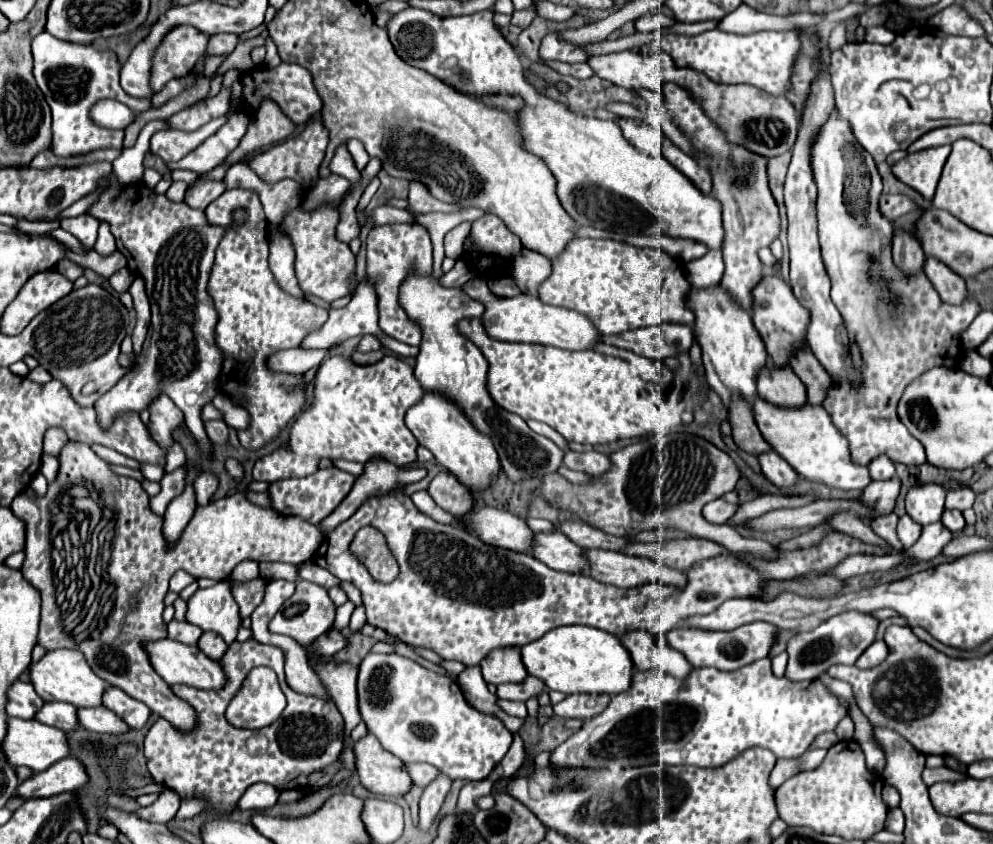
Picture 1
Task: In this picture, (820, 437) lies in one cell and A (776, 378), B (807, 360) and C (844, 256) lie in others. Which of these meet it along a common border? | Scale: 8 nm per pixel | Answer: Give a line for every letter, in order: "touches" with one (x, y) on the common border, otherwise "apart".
A: touches (780, 406)
B: touches (814, 405)
C: touches (844, 437)

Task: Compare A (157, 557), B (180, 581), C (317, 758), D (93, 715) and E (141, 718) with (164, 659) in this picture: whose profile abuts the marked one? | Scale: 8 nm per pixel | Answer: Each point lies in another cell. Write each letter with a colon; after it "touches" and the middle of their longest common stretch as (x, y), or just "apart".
A: touches (152, 664)
B: apart
C: touches (207, 689)
D: apart
E: apart

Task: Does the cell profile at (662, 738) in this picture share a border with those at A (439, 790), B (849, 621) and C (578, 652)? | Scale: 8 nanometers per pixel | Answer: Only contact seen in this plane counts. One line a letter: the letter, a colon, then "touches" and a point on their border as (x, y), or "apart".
A: apart
B: touches (800, 680)
C: touches (630, 686)

